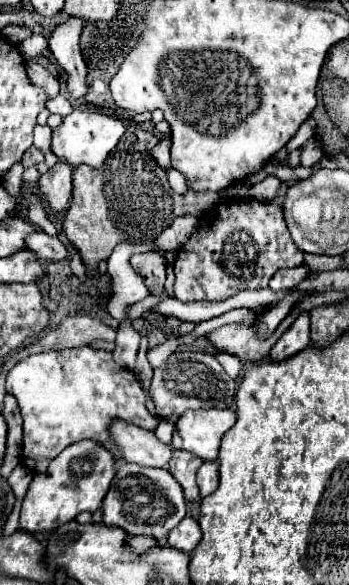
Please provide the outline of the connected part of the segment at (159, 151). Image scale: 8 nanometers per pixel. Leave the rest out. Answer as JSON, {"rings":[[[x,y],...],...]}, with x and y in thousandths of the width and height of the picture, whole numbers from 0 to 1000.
{"rings":[[[473,236],[461,239],[444,253],[438,253],[438,267],[450,270],[450,280],[461,287],[490,287],[490,274],[484,274],[484,253],[490,253],[490,239]]]}

